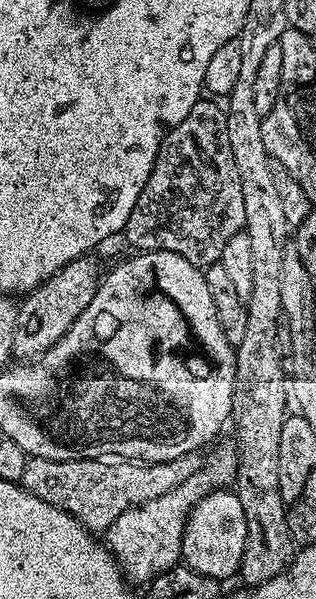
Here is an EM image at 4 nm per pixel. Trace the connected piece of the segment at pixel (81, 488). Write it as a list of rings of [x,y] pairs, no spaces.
[[[201,454],[181,455],[167,463],[144,463],[141,461],[131,461],[128,459],[115,458],[113,461],[100,459],[39,459],[37,457],[27,458],[24,465],[24,477],[21,486],[27,491],[31,491],[36,497],[48,501],[50,507],[64,509],[66,514],[76,517],[86,530],[91,533],[105,533],[129,507],[139,507],[148,501],[156,501],[156,497],[164,497],[164,493],[172,493],[176,485],[188,481],[192,473],[196,473],[204,462]]]

